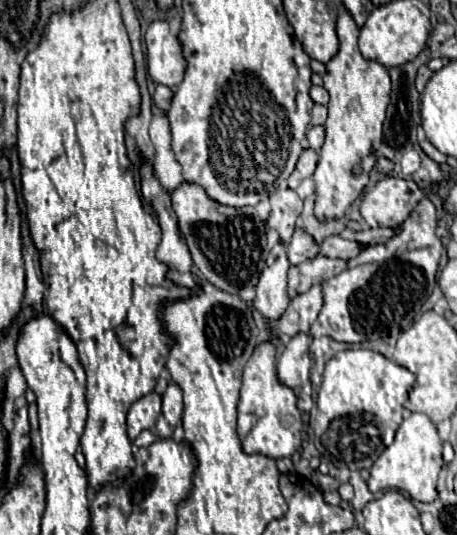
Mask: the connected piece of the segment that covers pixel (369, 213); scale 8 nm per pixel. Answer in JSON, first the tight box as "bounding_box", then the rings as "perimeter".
{"bounding_box":[359,176,425,228],"perimeter":[[[385,176],[365,192],[359,210],[371,228],[395,228],[423,196],[425,192],[413,180]]]}

